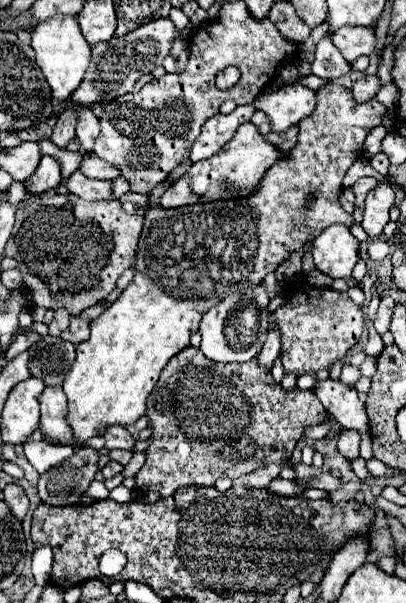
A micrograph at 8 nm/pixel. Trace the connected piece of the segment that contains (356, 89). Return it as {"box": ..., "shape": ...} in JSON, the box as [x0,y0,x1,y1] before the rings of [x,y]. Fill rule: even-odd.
{"box":[352,76,382,102],"shape":[[[364,76],[354,82],[352,92],[358,102],[366,102],[366,100],[372,100],[380,88],[382,88],[382,82],[378,76]]]}

